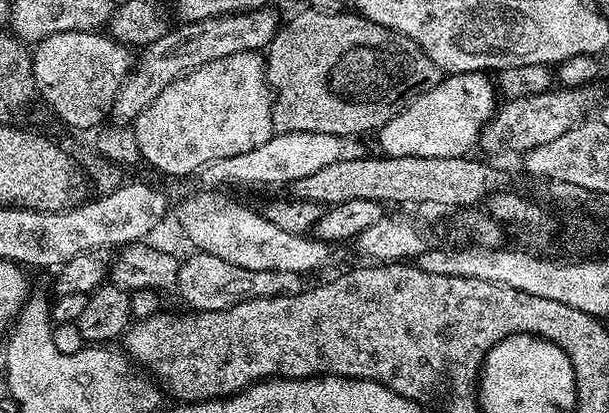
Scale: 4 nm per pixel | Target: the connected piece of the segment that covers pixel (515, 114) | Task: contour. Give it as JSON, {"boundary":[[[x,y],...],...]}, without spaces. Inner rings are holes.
{"boundary":[[[552,88],[537,96],[521,96],[504,101],[479,134],[478,149],[483,149],[487,154],[503,154],[506,150],[526,152],[537,148],[537,144],[557,140],[557,136],[584,121],[587,92],[583,88]]]}

